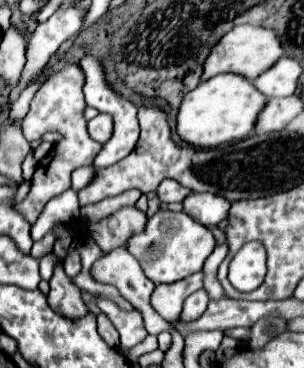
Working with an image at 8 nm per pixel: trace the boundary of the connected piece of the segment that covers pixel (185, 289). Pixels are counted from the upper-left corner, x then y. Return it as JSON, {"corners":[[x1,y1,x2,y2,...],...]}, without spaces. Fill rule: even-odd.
{"corners":[[202,272,188,276,184,280,178,280,174,284,158,284,152,294,152,308,166,318,168,322,180,320,182,304,184,300,198,288,202,288]]}

